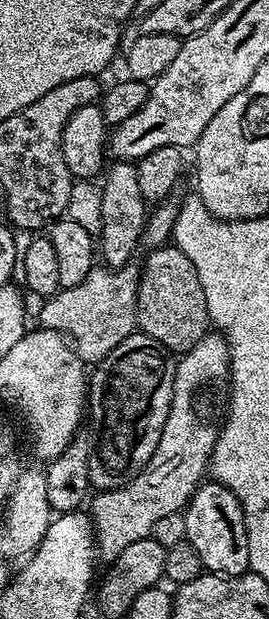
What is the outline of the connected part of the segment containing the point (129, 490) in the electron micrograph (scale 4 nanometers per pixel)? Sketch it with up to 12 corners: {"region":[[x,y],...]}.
{"region":[[229,346],[176,360],[151,461],[92,496],[105,561],[150,538],[209,471],[229,402]]}

